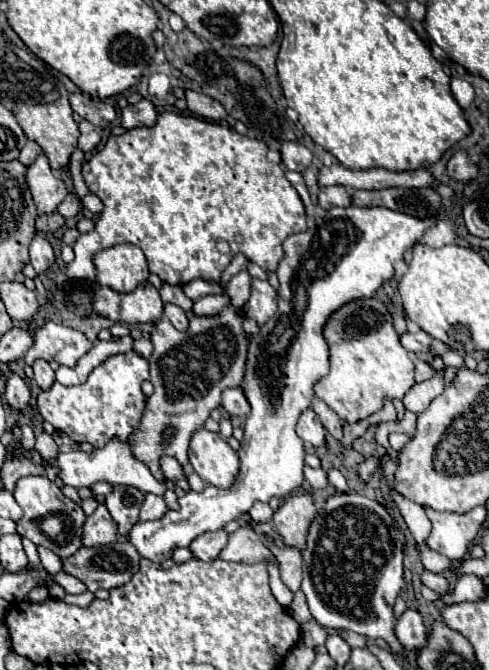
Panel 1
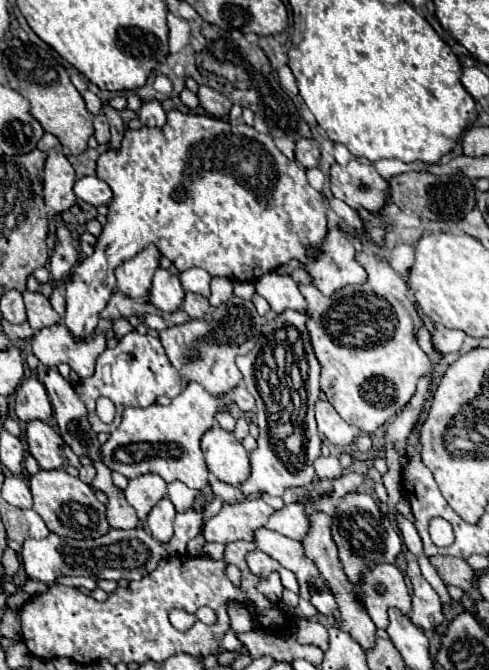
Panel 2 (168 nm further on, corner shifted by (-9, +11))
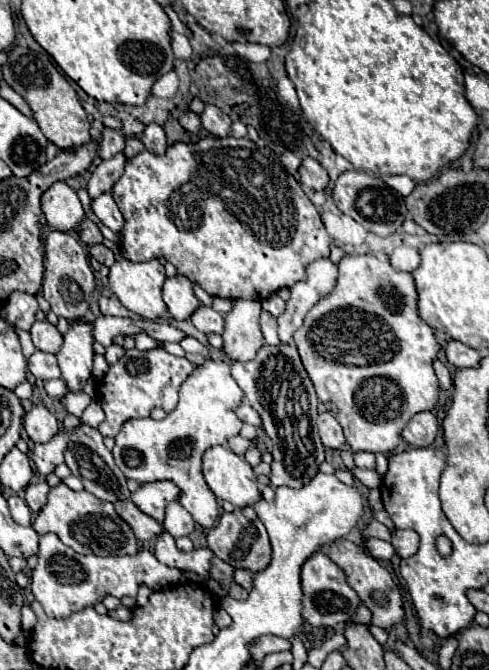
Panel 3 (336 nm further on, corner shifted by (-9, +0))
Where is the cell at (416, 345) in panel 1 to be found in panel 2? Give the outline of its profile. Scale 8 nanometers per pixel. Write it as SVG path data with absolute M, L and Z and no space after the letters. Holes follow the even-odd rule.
M437 328L431 336L433 340L433 346L435 350L439 350L441 354L453 354L453 352L459 352L463 348L463 342L465 342L467 334L461 332L461 330L449 330L449 328Z

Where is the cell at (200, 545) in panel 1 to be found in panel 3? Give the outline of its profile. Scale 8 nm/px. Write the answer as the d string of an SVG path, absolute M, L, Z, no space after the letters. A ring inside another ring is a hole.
M235 509L233 513L223 513L221 515L217 525L209 531L207 543L209 543L209 549L219 559L229 563L231 567L245 567L245 569L255 573L255 571L265 569L269 565L269 561L271 561L269 537L267 537L267 531L265 531L263 523L259 519L253 519L253 521L245 519L239 509Z

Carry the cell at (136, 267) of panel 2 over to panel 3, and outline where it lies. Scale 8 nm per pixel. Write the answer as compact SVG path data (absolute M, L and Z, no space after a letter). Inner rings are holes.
M117 257L113 267L111 267L111 273L109 273L109 287L111 287L113 295L129 311L137 313L143 319L159 319L167 311L167 307L161 299L163 281L165 281L165 269L157 259L143 261L143 263L133 263L133 261L127 261L123 257Z

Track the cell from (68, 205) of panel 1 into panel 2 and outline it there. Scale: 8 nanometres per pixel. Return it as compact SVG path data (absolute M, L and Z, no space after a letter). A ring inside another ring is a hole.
M85 176L85 178L79 178L75 182L75 194L79 200L91 204L91 206L101 206L101 204L109 204L111 198L113 198L113 192L111 188L99 180L97 176Z

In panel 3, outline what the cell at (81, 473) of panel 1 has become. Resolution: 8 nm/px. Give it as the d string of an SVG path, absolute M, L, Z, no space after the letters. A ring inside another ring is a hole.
M207 359L181 385L177 407L161 421L129 419L115 437L113 459L127 479L139 483L173 481L179 487L177 501L191 513L201 527L213 527L219 517L219 503L203 479L201 457L213 445L225 445L229 437L237 435L241 421L235 415L243 399L243 391L231 377L229 365Z

